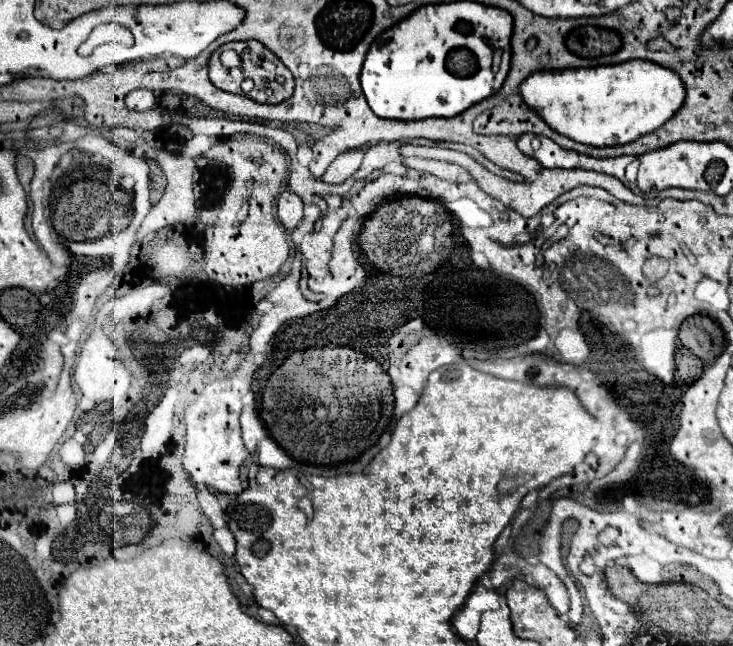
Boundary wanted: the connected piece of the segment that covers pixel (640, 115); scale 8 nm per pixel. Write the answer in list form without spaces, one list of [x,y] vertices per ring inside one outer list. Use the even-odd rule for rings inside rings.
[[[629,60],[615,66],[577,68],[569,72],[537,72],[537,76],[529,76],[529,80],[521,84],[521,96],[527,106],[537,110],[539,116],[543,116],[543,120],[559,134],[581,144],[617,146],[655,132],[667,120],[671,120],[685,104],[687,88],[681,76],[671,68],[653,64],[649,60]]]

